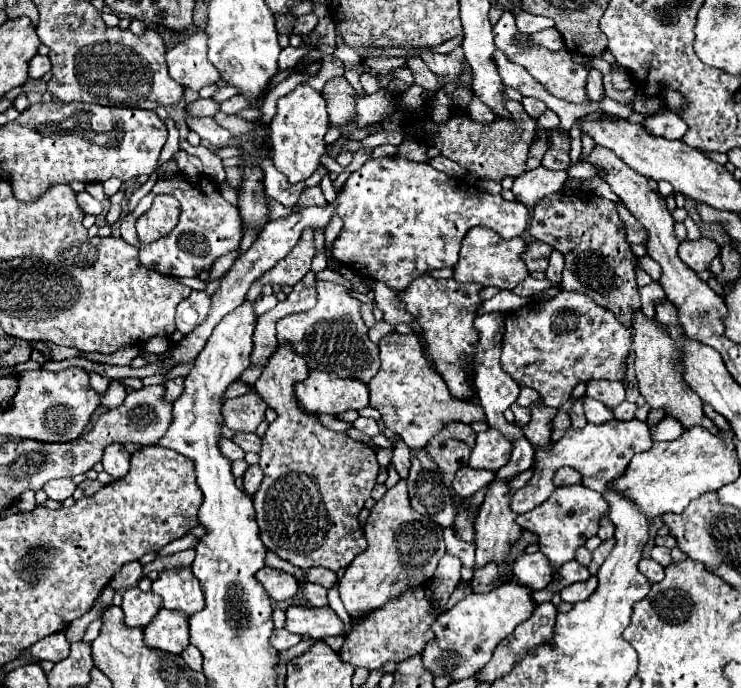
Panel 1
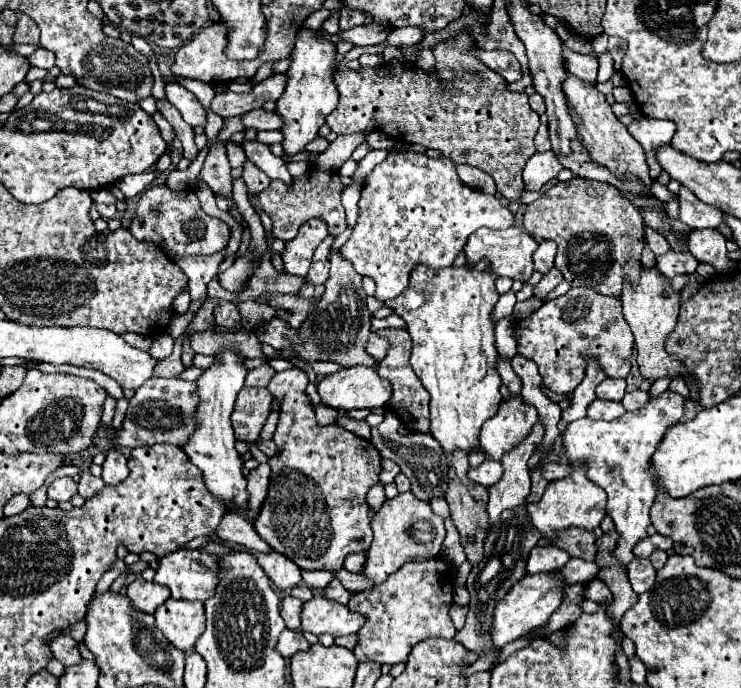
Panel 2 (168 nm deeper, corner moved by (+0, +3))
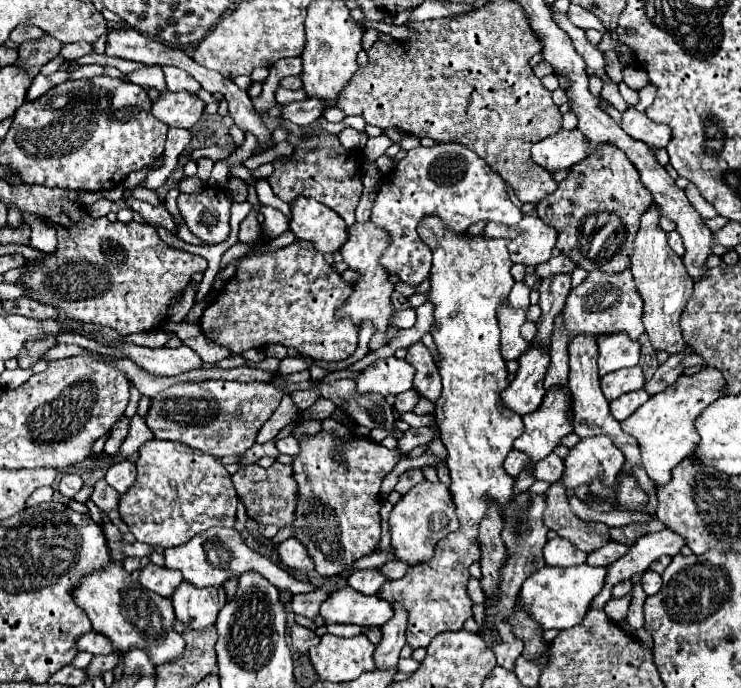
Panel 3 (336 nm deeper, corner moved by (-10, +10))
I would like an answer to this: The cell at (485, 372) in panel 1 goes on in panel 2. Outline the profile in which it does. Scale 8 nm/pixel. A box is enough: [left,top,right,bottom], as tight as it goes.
[492,291,516,321]

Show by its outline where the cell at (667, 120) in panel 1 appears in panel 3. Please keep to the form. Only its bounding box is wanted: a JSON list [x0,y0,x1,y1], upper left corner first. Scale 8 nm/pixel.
[622,108,670,148]

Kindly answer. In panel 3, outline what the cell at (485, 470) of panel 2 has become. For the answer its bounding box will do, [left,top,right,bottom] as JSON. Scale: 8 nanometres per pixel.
[504,450,528,478]

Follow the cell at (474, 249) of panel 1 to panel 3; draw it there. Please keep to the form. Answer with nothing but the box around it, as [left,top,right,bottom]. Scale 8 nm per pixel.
[484,216,556,266]

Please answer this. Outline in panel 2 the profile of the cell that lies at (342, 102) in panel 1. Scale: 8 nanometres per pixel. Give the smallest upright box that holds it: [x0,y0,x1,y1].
[326,31,540,201]

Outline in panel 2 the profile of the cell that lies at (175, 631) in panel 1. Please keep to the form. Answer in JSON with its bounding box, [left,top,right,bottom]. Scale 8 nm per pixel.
[154,599,204,651]

